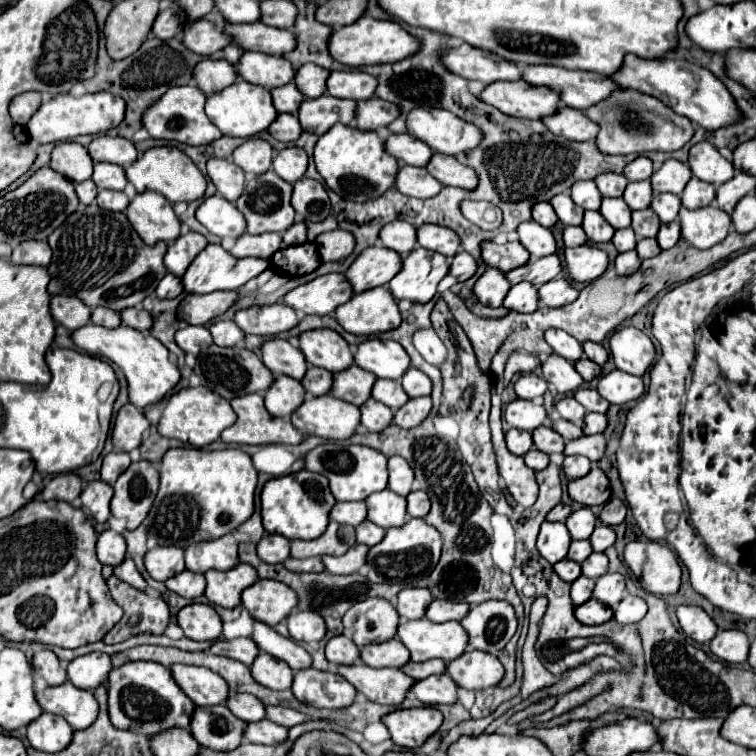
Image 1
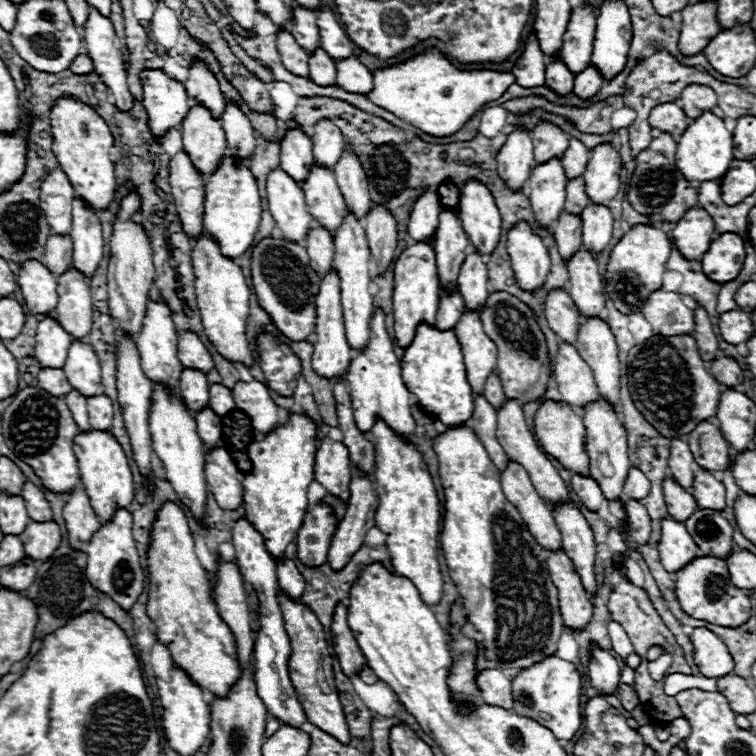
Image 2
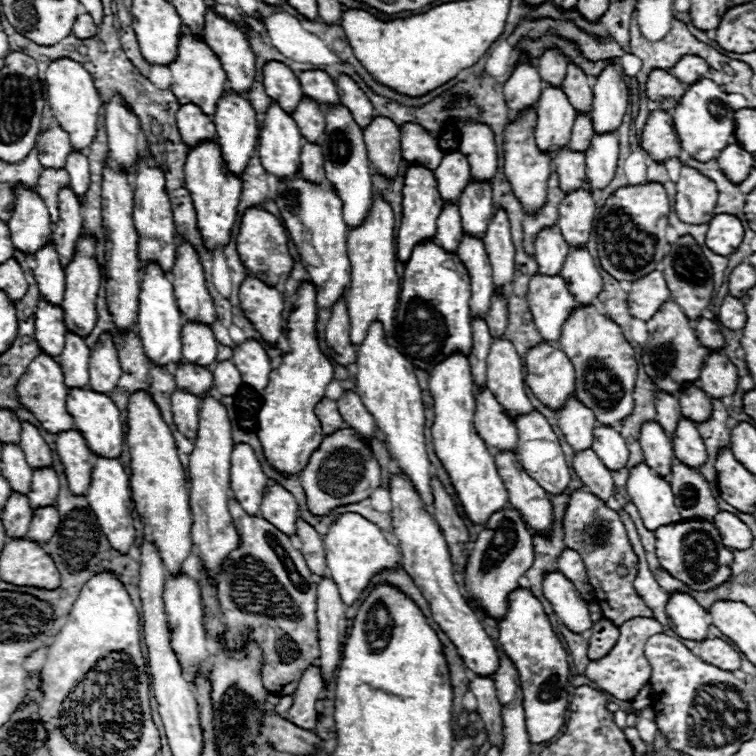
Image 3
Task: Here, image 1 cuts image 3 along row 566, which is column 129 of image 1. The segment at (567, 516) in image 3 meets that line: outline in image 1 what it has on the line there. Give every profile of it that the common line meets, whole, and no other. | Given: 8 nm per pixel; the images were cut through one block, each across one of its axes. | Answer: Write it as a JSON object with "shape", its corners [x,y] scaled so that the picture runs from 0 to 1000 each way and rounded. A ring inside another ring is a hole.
{"shape":[[[146,762],[140,772],[148,778],[148,794],[164,807],[161,820],[140,839],[140,852],[164,849],[167,844],[188,836],[217,839],[225,823],[225,807],[212,788],[198,788],[188,780],[180,780],[153,762]]]}

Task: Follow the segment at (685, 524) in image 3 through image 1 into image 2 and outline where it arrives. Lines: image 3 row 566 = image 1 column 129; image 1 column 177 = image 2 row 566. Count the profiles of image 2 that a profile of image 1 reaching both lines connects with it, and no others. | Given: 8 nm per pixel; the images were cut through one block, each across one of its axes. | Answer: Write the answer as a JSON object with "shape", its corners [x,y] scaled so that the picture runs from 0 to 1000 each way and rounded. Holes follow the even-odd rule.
{"shape":[[[921,735],[918,741],[913,741],[913,746],[894,757],[894,791],[905,810],[910,810],[915,817],[942,825],[958,825],[963,831],[984,825],[984,820],[989,820],[992,815],[989,783],[968,772],[960,743],[944,735]]]}

